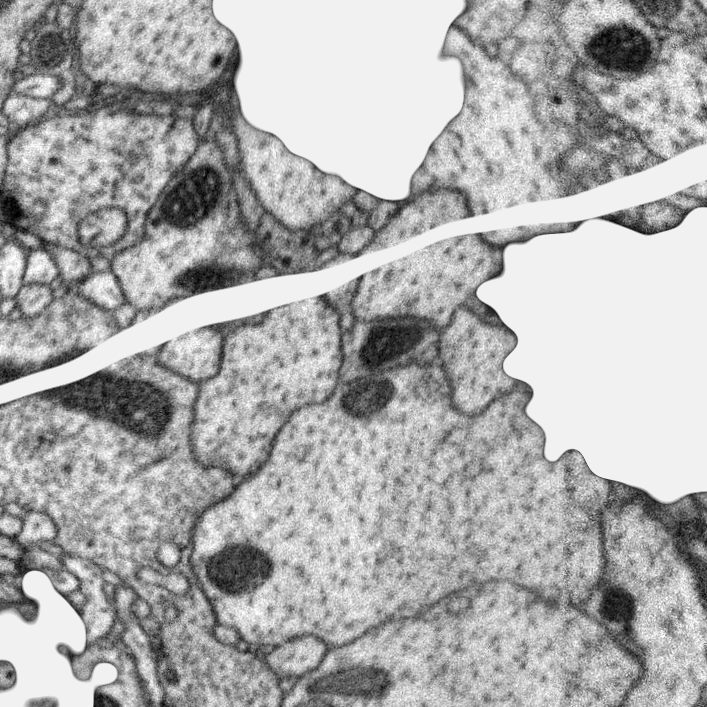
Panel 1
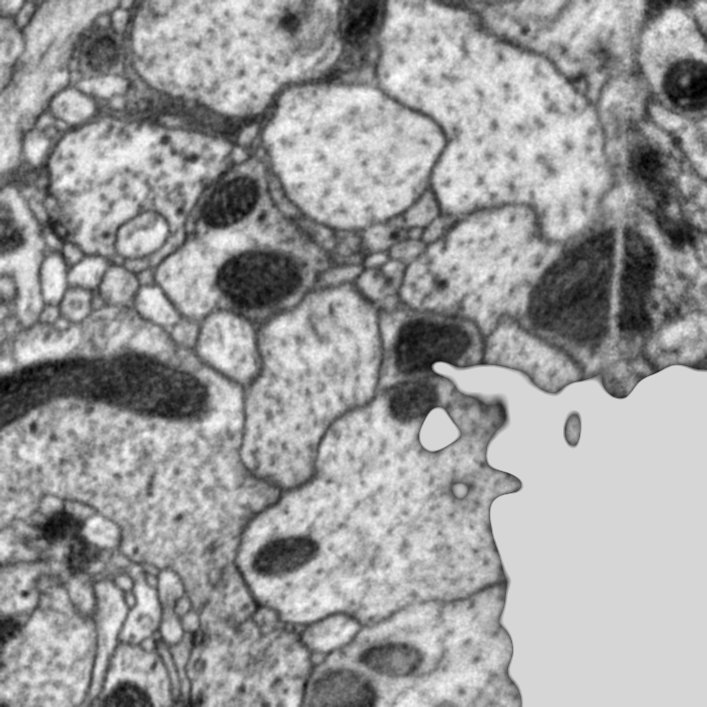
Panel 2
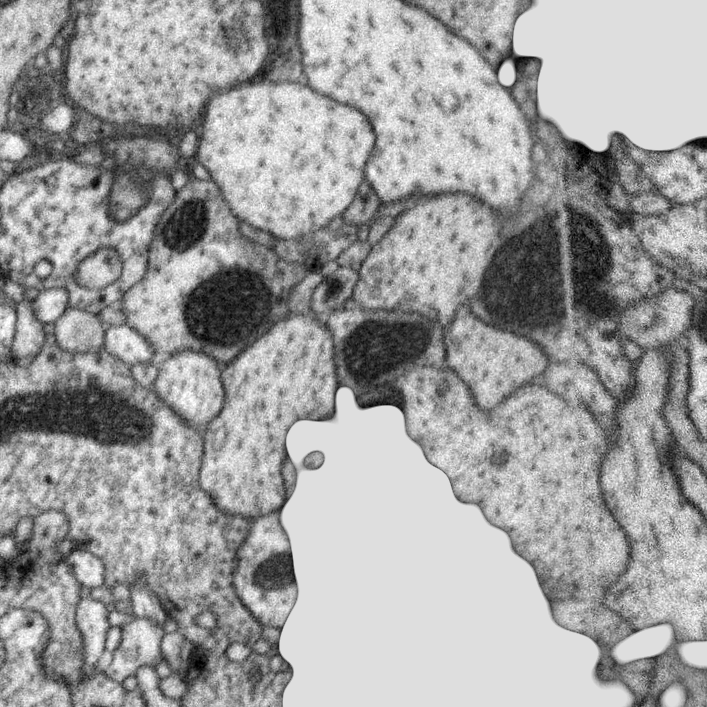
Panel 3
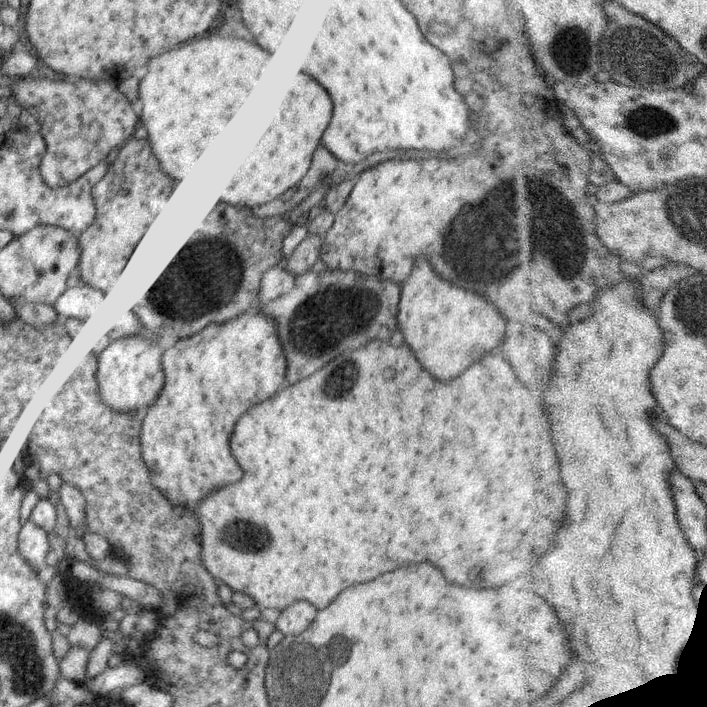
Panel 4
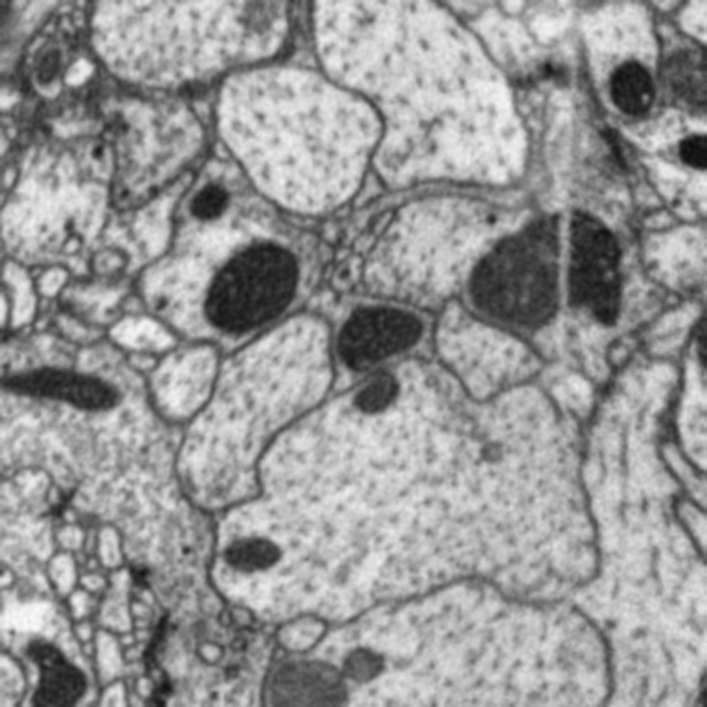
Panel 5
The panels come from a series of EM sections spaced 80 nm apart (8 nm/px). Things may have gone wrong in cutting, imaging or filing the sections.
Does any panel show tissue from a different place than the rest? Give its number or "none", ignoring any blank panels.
none

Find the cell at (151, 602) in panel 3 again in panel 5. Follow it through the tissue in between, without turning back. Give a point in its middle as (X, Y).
(109, 552)

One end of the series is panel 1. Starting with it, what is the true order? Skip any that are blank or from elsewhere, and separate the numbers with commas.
1, 2, 3, 5, 4

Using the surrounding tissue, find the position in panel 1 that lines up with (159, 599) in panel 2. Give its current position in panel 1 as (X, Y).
(119, 602)

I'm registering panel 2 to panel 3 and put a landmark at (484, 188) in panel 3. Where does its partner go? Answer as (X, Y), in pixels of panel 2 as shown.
(546, 195)

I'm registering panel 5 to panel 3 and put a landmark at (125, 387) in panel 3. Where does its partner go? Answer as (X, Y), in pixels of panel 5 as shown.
(118, 365)

